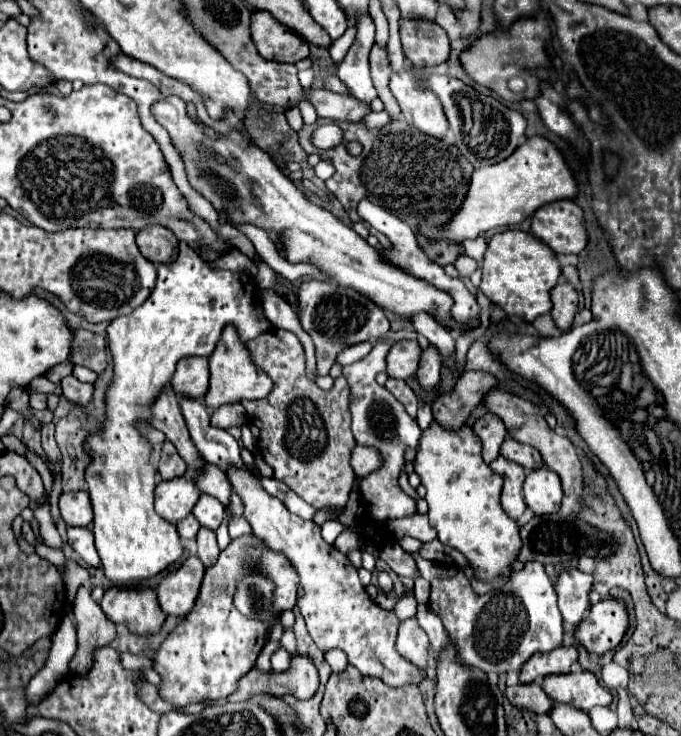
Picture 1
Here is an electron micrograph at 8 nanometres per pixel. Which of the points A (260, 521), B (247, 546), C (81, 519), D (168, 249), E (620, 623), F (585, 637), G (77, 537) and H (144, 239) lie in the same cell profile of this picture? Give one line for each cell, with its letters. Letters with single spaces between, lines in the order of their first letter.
A
B
C
D H
E F
G

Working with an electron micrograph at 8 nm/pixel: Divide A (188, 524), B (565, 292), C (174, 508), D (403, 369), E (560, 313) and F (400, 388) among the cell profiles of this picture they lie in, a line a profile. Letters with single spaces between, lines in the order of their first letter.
A
B E
C
D
F

